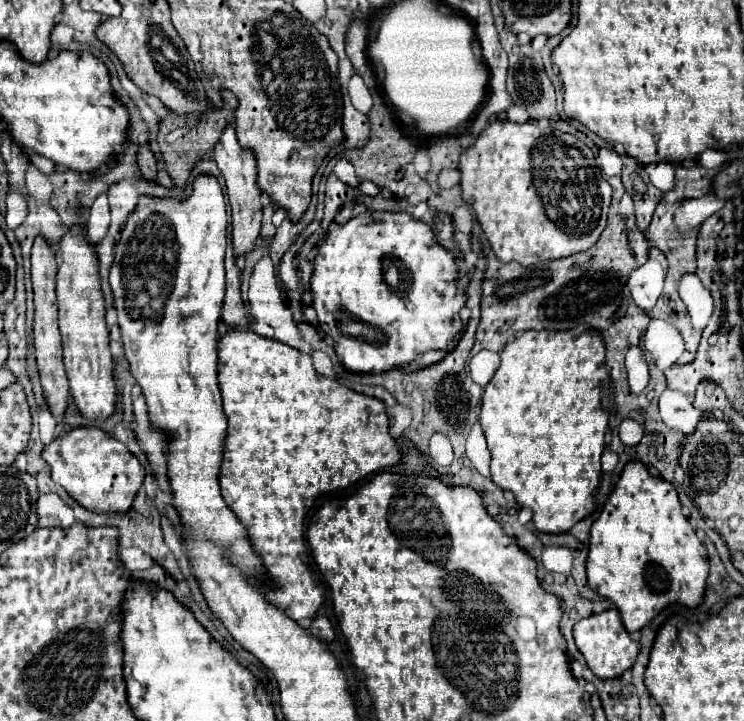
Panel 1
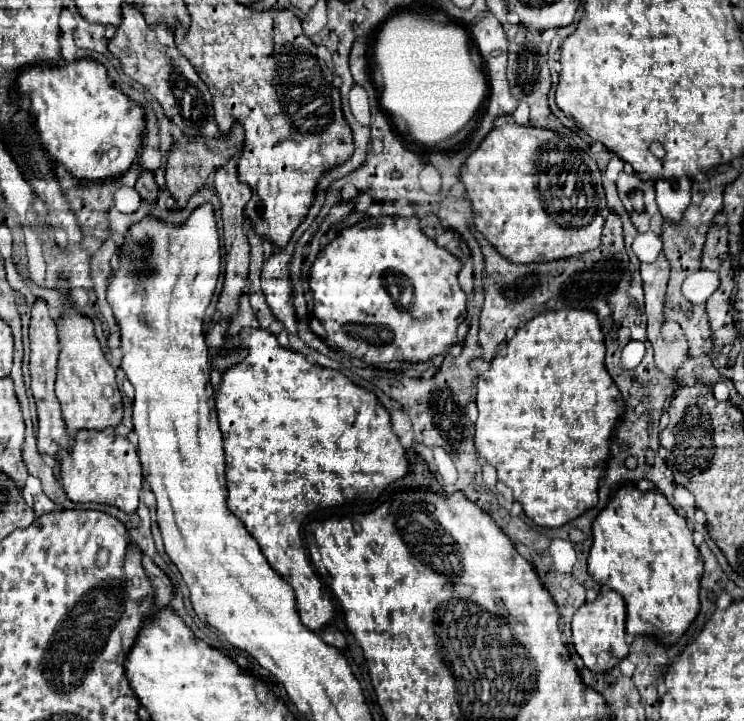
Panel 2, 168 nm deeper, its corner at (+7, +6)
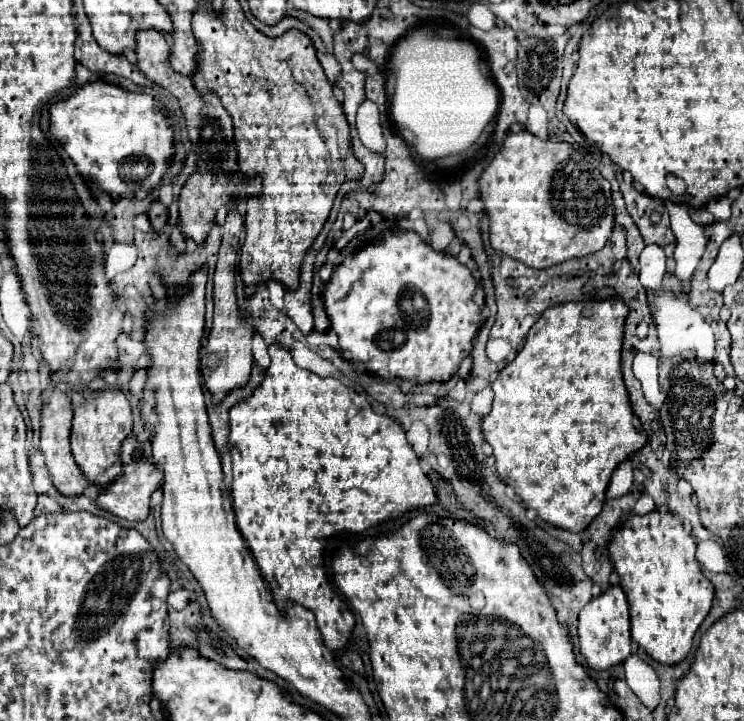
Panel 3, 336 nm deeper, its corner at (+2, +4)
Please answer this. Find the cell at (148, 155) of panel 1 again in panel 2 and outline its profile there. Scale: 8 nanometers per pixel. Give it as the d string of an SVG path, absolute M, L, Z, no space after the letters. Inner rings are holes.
M142 170L142 172L140 172L140 176L138 176L138 180L136 180L136 190L138 190L138 194L140 194L142 200L154 202L154 200L158 198L158 186L156 186L156 182L154 182L152 172L148 172L148 170Z

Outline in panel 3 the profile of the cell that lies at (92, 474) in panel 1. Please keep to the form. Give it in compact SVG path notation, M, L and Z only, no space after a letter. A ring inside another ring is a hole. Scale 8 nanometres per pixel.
M131 462L123 466L123 476L99 492L97 504L113 516L143 522L149 514L149 498L163 480L161 468L147 462Z

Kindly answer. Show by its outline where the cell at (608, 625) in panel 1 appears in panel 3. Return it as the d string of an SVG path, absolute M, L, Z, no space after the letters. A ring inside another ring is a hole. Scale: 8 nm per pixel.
M621 586L607 588L601 596L593 598L579 614L579 648L589 668L607 670L621 664L631 654L631 630L629 630L629 606Z

